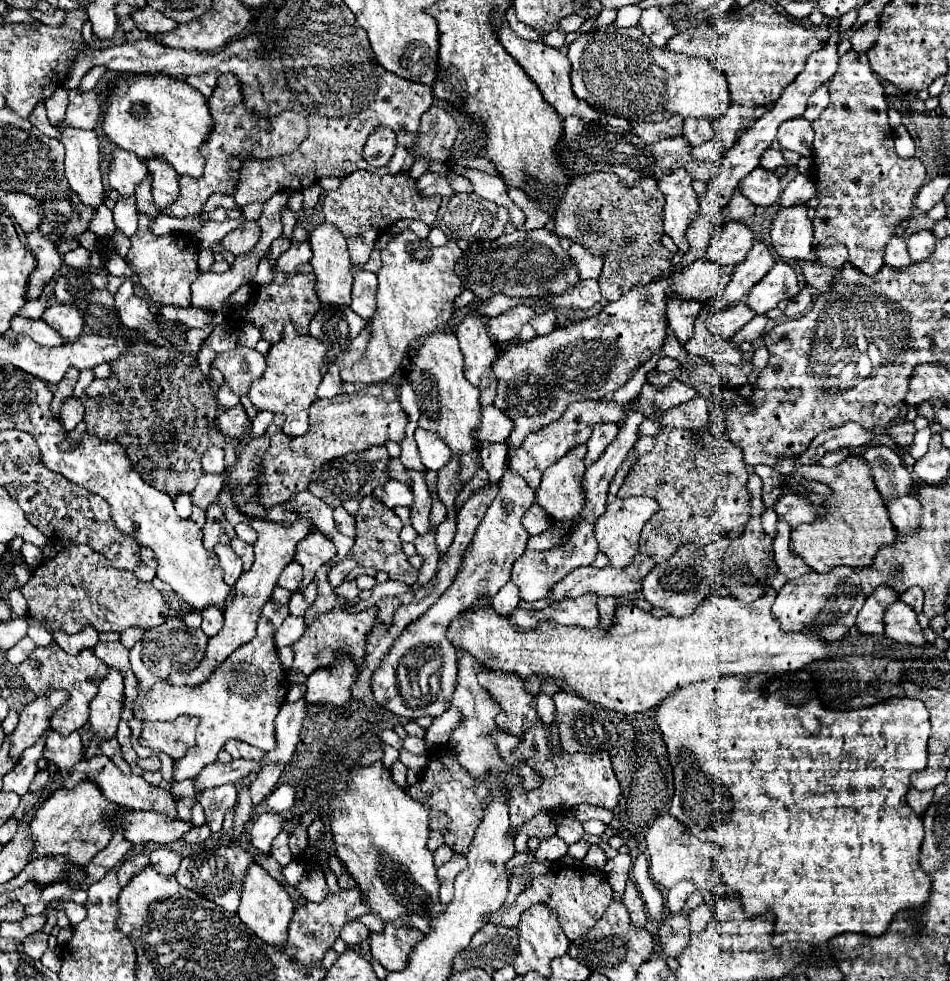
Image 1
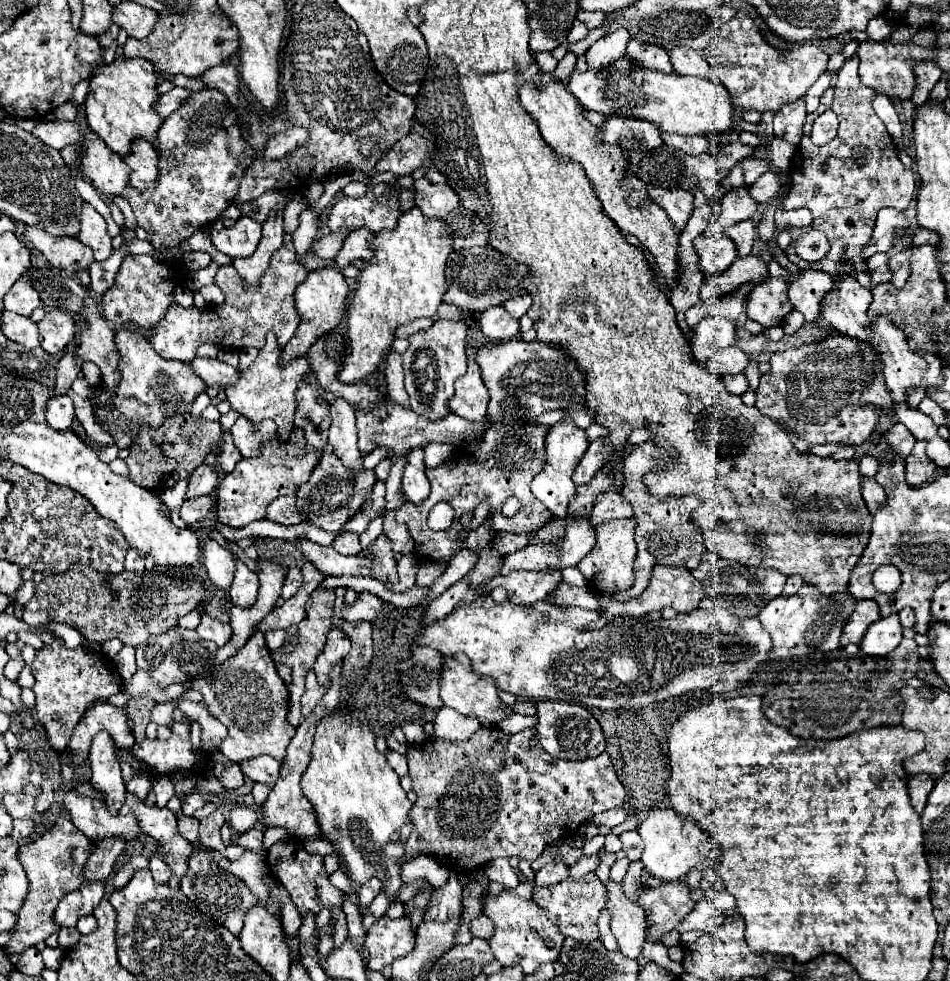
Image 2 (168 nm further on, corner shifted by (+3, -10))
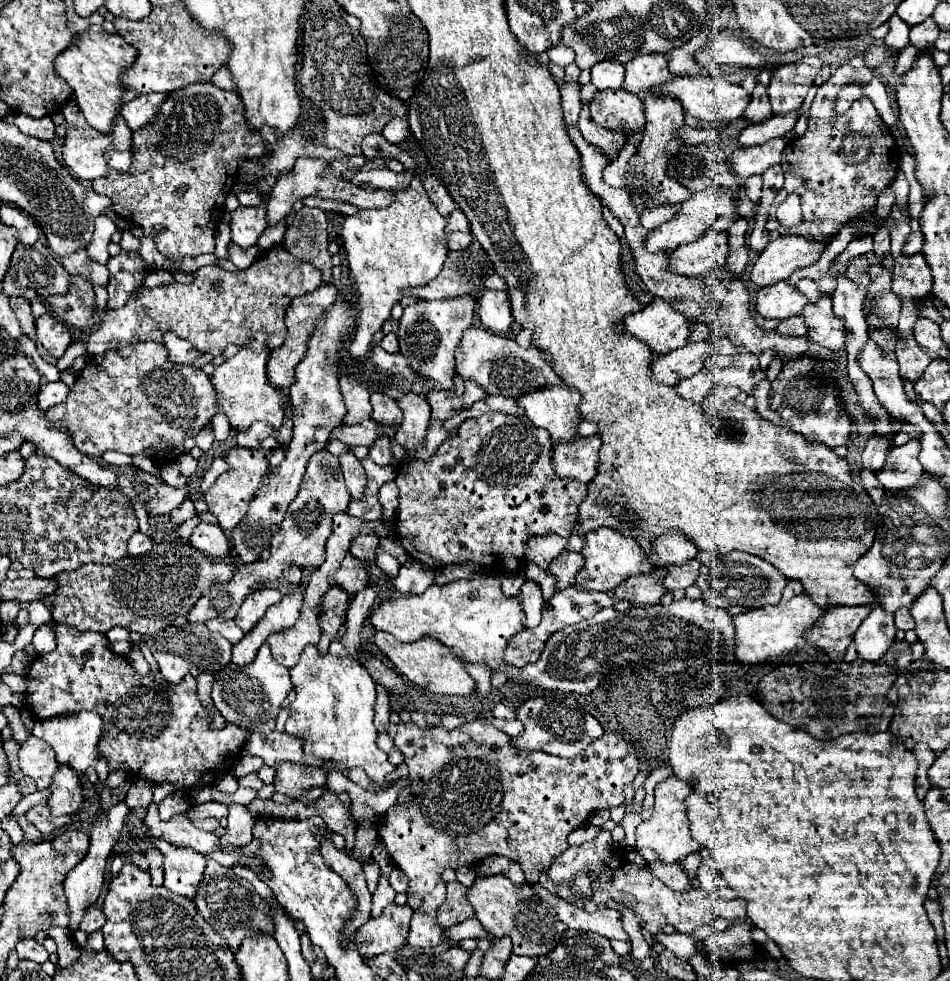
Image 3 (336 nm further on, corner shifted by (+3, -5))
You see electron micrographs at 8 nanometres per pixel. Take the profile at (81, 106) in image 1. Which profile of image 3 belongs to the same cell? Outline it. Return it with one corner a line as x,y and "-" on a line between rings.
8,114
8,116
4,116
4,122
16,124
24,134
40,138
40,140
56,138
56,124
52,122
50,116
36,120
36,118
30,118
28,114

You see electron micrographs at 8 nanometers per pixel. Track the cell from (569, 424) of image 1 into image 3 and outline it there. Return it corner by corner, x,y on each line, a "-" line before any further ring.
488,412
480,418
468,418
466,422
462,422
458,432
436,450
436,454
432,458
428,458
428,460
410,458
410,460
400,464
398,476
396,476
396,484
400,488
400,506
398,506
398,518
396,518
398,540
402,542
402,546
406,548
406,552
414,560
420,560
430,568
434,568
434,564
448,566
448,564
474,562
474,564
486,566
486,570
490,570
490,572
516,572
520,568
520,564
524,562
524,540
528,540
530,536
554,532
554,534
560,534
564,538
570,538
570,532
572,532
576,518
578,518
578,506
588,494
586,484
556,476
554,466
552,466
552,453
552,442
548,431
534,426
526,416
508,416
508,414

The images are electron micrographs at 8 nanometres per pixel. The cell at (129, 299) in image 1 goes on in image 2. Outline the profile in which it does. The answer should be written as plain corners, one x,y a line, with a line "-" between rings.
122,327
116,335
116,341
120,351
118,371
122,379
110,397
112,409
104,419
104,425
114,437
118,449
128,449
132,447
132,439
138,435
140,427
160,427
166,417
184,415
190,411
194,399
208,387
190,371
190,367
186,367
186,363
162,359
150,347
150,341
144,337
144,333
138,331
138,327

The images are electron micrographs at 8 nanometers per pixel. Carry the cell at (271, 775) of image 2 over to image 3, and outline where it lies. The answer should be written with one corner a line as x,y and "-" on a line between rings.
278,762
274,766
274,788
286,796
300,796
304,790
314,786
326,786
326,774
322,768
314,770
310,766
300,766
294,762

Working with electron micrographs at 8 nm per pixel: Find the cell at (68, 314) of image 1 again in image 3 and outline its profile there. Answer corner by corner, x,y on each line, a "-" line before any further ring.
42,314
40,318
36,318
36,332
38,332
38,342
54,358
60,358
68,348
68,344
72,342
68,326
50,314

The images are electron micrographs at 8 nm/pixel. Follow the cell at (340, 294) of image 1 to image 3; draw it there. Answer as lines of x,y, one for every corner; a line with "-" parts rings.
322,282
314,292
292,298
292,302
290,302
290,306
286,310
286,328
288,328
286,340
284,340
284,344
280,348
272,350
268,366
266,366
270,384
274,384
278,388
290,388
294,384
294,368
304,358
304,354
308,350
308,340
314,334
316,324
322,318
322,312
328,312
330,306
334,306
336,298
338,298
338,290
336,290
336,286
332,282

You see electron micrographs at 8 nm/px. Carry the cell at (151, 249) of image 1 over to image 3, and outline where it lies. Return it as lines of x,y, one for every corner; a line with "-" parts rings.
120,252
108,262
110,280
108,280
108,310
122,308
130,296
134,296
150,274
150,266
142,260
138,252

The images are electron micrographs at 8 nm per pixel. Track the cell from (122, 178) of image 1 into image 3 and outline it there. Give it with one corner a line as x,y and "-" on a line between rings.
66,104
62,108
62,114
68,122
62,156
72,176
90,182
104,178
110,168
104,154
112,146
112,138
88,126
76,104

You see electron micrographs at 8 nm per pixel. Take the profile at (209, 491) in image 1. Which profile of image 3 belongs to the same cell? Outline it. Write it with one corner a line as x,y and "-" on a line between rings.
186,500
186,502
182,502
182,506
178,508
178,510
172,510
172,520
176,522
176,524
182,524
182,522
186,522
190,516
194,516
196,514
196,510
194,510
194,502
192,500

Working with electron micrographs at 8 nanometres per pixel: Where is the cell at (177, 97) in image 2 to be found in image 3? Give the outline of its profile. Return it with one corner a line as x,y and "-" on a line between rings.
142,94
142,96
136,96
134,100
126,102
122,106
120,114
124,116
126,124
132,130
138,130
138,128
142,128
142,124
150,122
150,118
158,112
158,108
164,100
166,100
166,94

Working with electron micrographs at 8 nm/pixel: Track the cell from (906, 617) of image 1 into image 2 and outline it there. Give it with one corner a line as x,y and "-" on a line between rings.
888,615
870,625
860,641
860,651
868,657
884,657
900,645
902,627
898,615

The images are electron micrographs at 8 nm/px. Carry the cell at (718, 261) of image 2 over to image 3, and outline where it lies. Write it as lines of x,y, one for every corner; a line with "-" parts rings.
708,230
700,240
678,246
670,254
670,270
688,276
706,274
714,268
724,268
728,258
728,240
720,230

